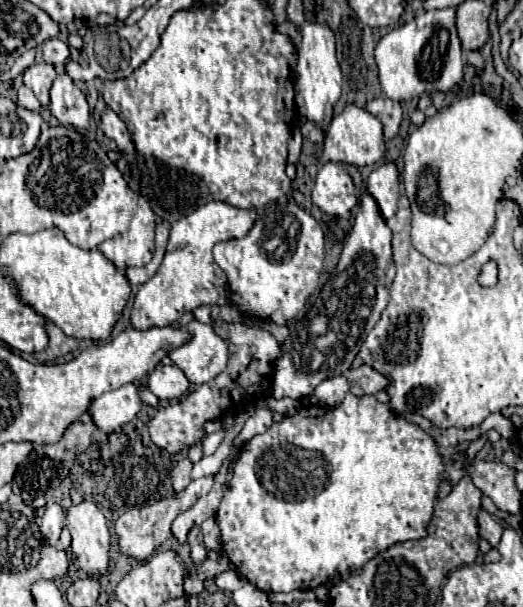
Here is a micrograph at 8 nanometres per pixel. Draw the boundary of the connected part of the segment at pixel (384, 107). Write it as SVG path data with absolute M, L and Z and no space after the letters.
M381 96L381 98L375 98L367 104L367 110L377 116L383 124L383 132L385 132L385 140L391 140L397 130L399 130L399 122L401 122L401 104L387 98L387 96Z

